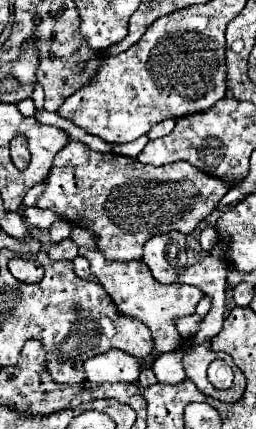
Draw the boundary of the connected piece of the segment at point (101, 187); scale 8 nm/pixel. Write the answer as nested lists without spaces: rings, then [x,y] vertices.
[[[71,140],[53,160],[49,178],[45,182],[45,192],[37,200],[37,208],[47,208],[65,218],[75,226],[83,226],[93,230],[99,236],[99,250],[107,260],[141,260],[143,246],[149,238],[157,234],[165,234],[171,230],[183,232],[189,236],[219,204],[219,200],[229,192],[229,184],[219,178],[207,176],[189,162],[173,162],[167,166],[145,166],[135,158],[117,156],[117,154],[101,154],[91,150],[83,142]]]

